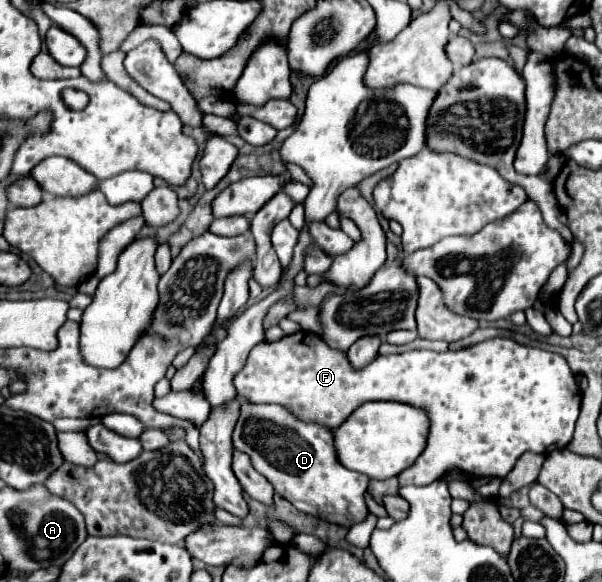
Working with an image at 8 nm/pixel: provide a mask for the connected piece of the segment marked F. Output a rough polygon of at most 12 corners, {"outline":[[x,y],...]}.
{"outline":[[311,331],[257,343],[233,383],[329,429],[367,401],[429,417],[401,487],[503,479],[567,447],[561,355],[487,339],[355,369]]}

